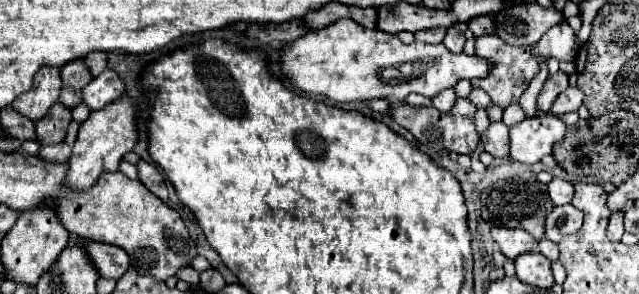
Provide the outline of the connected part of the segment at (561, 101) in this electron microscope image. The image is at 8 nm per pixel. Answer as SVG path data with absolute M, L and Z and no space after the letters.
M569 86L567 90L563 90L563 92L557 96L557 100L553 102L551 112L553 112L555 116L565 114L565 112L575 112L581 104L583 104L583 94L581 94L581 90L579 90L577 86Z

